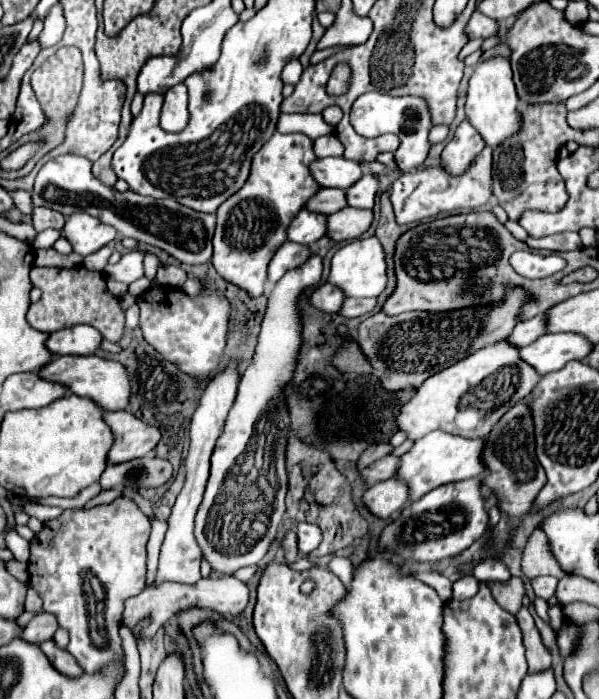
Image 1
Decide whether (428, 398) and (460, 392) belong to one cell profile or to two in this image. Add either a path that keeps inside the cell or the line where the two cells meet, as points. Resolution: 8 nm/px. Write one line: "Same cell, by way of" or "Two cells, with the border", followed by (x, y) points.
Same cell, by way of (444, 389)

